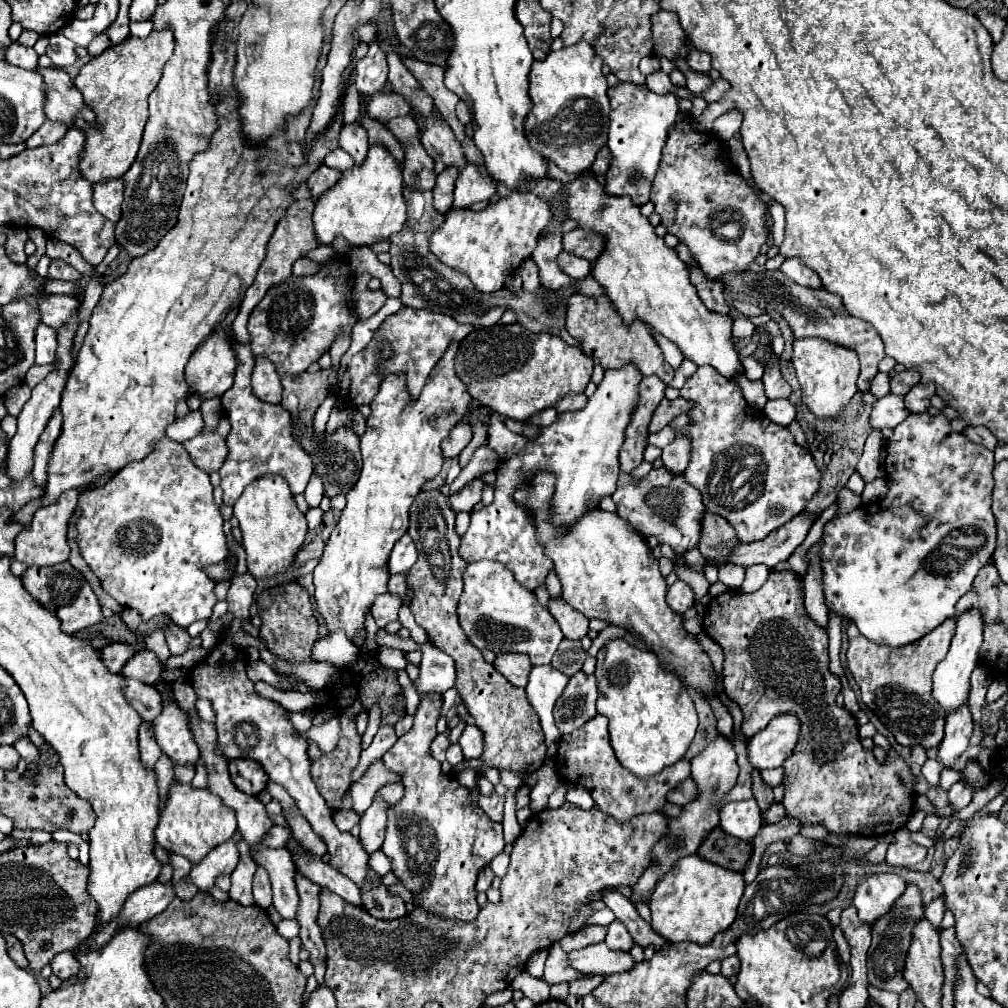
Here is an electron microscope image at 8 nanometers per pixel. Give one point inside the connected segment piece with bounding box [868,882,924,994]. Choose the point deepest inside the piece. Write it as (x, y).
(891, 935)

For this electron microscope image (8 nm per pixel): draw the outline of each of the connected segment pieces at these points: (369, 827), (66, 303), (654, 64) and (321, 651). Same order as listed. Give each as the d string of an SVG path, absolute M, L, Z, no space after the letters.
M380 796L374 798L372 806L360 818L360 842L368 854L380 850L386 832L386 816L390 804Z
M46 296L40 300L40 312L42 312L42 322L56 332L68 324L68 320L74 316L78 308L78 300L74 296Z
M646 56L639 62L639 69L645 76L647 76L654 72L654 70L660 69L659 59L656 56Z
M334 632L330 636L316 640L316 644L312 646L310 658L314 662L326 660L326 662L332 662L338 668L346 668L360 658L360 648L350 644L346 640L346 636L342 636L342 632Z

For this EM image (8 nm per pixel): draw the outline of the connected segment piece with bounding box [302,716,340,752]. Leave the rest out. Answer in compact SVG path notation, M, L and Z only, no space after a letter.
M340 716L330 718L322 726L312 726L308 734L302 734L306 740L316 742L322 750L330 752L338 746L338 734L340 734Z

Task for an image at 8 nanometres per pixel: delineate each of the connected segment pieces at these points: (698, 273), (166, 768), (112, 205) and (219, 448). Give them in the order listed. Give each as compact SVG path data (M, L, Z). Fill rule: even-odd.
M698 266L696 268L688 268L690 272L690 282L696 286L700 300L706 304L706 308L720 312L720 314L728 314L728 304L722 302L722 282L718 280L710 280Z
M164 754L160 756L158 764L154 766L154 772L158 774L158 788L160 788L160 806L162 806L162 800L166 798L166 788L170 786L170 780L174 778L174 766L172 766L172 760Z
M118 178L94 184L94 198L92 198L94 208L110 222L116 222L120 216L120 204L124 200L122 192L124 192L124 184Z
M216 432L198 434L192 440L182 442L182 446L190 454L190 458L198 462L200 468L206 472L218 470L226 458L226 442Z

